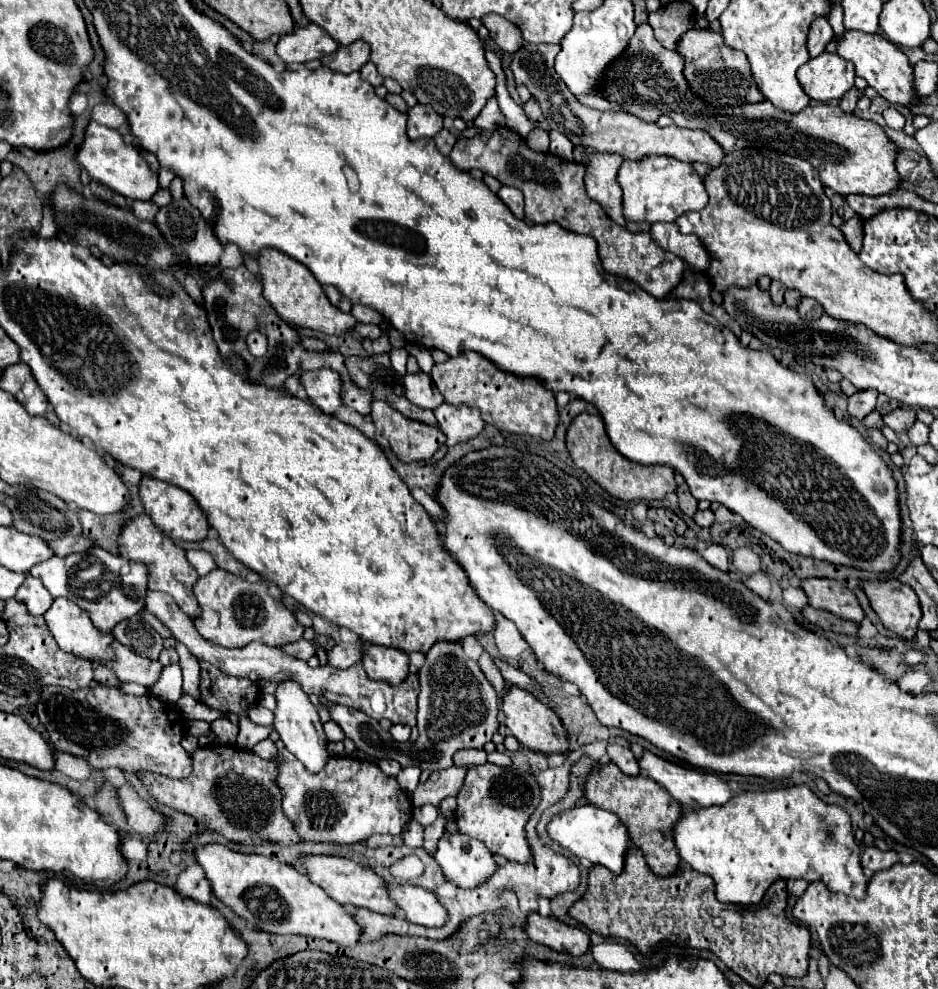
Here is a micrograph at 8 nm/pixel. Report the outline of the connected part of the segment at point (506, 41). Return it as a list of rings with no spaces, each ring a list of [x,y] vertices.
[[[488,14],[482,18],[482,24],[490,30],[490,38],[498,44],[498,48],[502,48],[504,52],[516,52],[522,44],[524,38],[520,34],[520,28],[516,28],[516,24],[508,22],[506,18],[498,16],[498,14]]]

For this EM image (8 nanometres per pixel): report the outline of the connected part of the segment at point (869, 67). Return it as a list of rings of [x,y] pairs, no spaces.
[[[846,30],[846,34],[838,38],[836,52],[842,58],[854,62],[856,74],[862,76],[868,82],[868,86],[872,86],[890,104],[900,104],[900,106],[908,108],[908,106],[914,106],[920,102],[920,96],[914,90],[914,70],[906,58],[906,54],[896,44],[888,42],[884,36]]]

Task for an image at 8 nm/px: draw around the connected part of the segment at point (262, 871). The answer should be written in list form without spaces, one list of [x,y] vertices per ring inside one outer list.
[[[208,844],[196,848],[198,864],[206,870],[206,878],[214,888],[214,896],[232,908],[240,918],[252,922],[270,934],[298,934],[322,938],[340,946],[356,946],[360,940],[360,924],[332,900],[304,872],[278,860],[234,852],[224,844]]]

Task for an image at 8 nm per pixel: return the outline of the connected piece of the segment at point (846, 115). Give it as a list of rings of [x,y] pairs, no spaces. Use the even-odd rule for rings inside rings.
[[[642,24],[636,28],[636,32],[628,44],[628,50],[624,50],[624,54],[620,54],[620,58],[616,58],[616,62],[612,62],[612,66],[608,66],[608,70],[604,74],[604,82],[600,82],[598,96],[612,104],[618,104],[622,108],[622,112],[632,114],[632,116],[640,118],[642,122],[656,122],[660,116],[666,114],[674,120],[676,126],[706,130],[726,152],[732,152],[738,148],[762,148],[762,150],[776,150],[776,152],[782,152],[788,156],[804,158],[818,170],[822,184],[836,190],[842,196],[846,196],[846,194],[880,196],[880,194],[886,194],[886,192],[898,188],[898,182],[900,182],[896,166],[894,166],[898,148],[894,146],[894,142],[884,134],[884,130],[876,122],[862,120],[862,118],[854,116],[852,112],[844,112],[844,110],[840,110],[840,106],[832,106],[832,104],[806,106],[804,110],[800,110],[796,114],[776,110],[776,106],[772,106],[772,102],[768,102],[768,100],[756,102],[756,104],[744,104],[738,108],[736,106],[726,106],[726,108],[710,106],[708,102],[704,102],[690,90],[690,86],[684,78],[684,58],[678,52],[666,50],[654,38],[654,32],[648,24]]]

